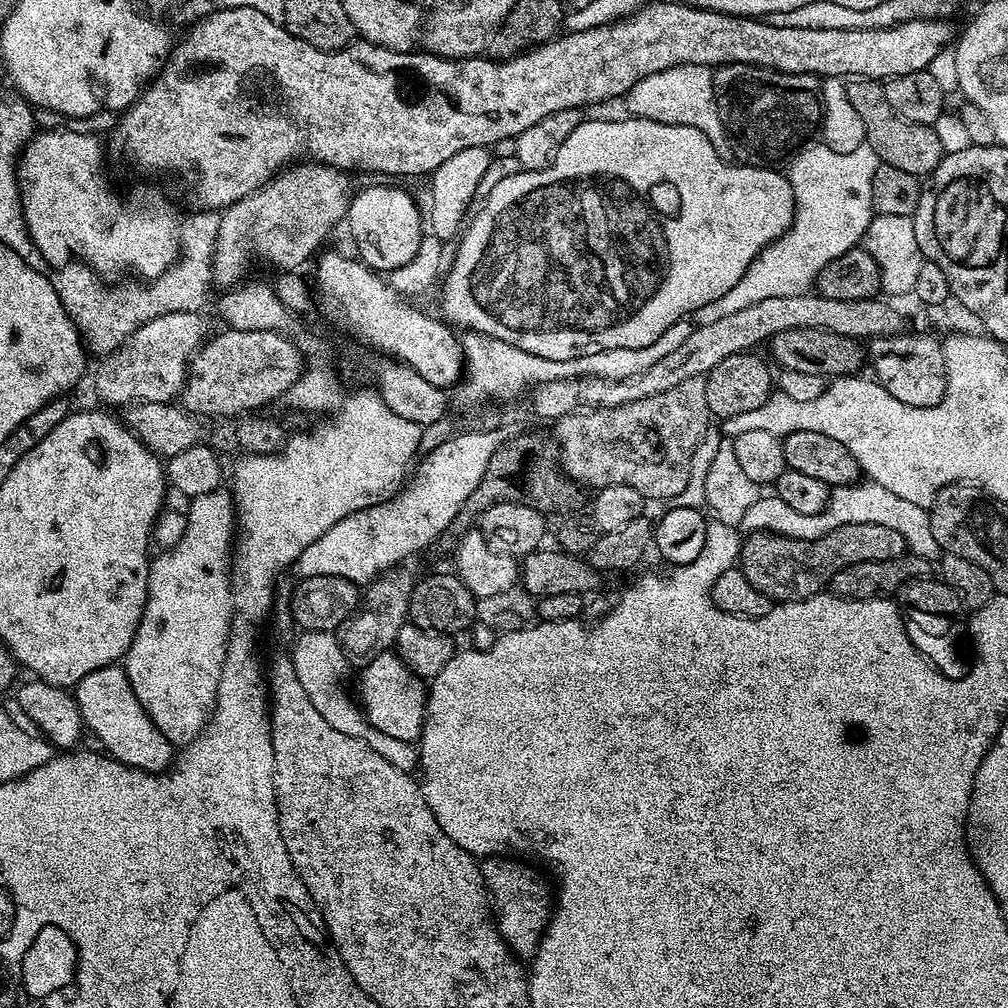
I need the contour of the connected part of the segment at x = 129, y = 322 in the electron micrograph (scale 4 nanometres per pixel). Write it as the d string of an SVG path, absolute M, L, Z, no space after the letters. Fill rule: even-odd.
M196 210L193 213L178 228L180 256L183 259L167 274L144 286L148 288L128 284L125 288L116 288L111 292L103 288L108 286L85 263L81 268L76 268L76 272L65 272L62 267L59 269L64 276L64 299L61 302L64 303L64 309L72 314L72 321L91 355L93 352L96 358L103 358L111 352L117 352L130 338L130 334L138 330L138 326L167 312L190 312L199 305L196 303L203 298L208 284L213 283L212 263L216 243L220 240L221 213L216 210ZM188 275L192 275L192 288L184 288L184 276Z

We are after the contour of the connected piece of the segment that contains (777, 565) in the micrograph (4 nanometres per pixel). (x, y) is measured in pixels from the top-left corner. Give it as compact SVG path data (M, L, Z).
M857 519L853 524L837 523L836 528L830 530L830 534L813 540L795 540L785 536L773 536L766 532L749 535L739 549L738 567L746 574L750 586L754 586L754 590L766 594L773 601L783 602L805 600L811 596L817 596L819 592L825 591L831 585L834 574L838 574L838 570L842 570L846 566L854 566L858 562L882 562L903 556L905 552L906 545L902 534L898 534L898 530L878 526L878 522L862 522Z

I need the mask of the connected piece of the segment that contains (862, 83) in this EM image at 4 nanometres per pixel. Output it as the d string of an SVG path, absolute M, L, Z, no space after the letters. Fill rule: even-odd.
M849 79L846 83L846 94L850 94L854 110L858 110L858 115L862 117L865 141L876 151L882 164L898 166L898 170L906 170L918 178L927 177L940 165L940 159L945 153L935 127L915 124L902 118L902 114L898 114L898 110L894 110L894 106L886 102L881 81Z

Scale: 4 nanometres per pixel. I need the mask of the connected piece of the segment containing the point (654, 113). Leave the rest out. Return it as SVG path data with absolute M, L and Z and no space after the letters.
M683 64L658 74L650 74L629 90L626 97L628 108L632 111L629 113L638 120L694 126L694 130L702 130L702 134L710 140L710 146L714 146L720 156L731 157L732 147L728 145L716 105L713 75L713 69L707 64Z

